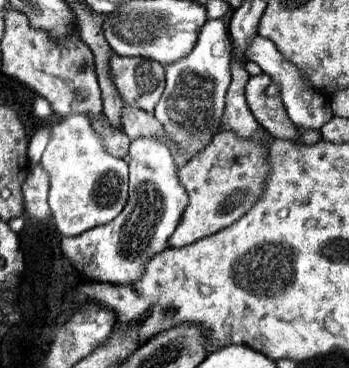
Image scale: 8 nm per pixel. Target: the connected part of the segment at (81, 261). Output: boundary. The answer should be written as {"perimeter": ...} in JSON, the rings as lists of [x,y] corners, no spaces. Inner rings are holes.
{"perimeter":[[[151,136],[131,140],[129,158],[129,200],[123,212],[115,220],[91,228],[91,232],[61,238],[61,254],[87,282],[135,288],[147,262],[167,248],[167,240],[175,232],[183,208],[187,208],[187,192],[179,184],[177,164],[163,140],[151,140]]]}

